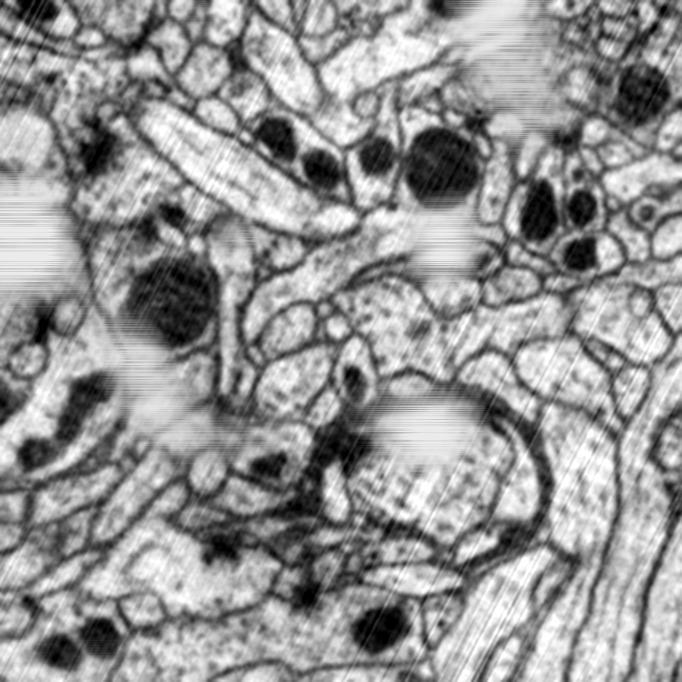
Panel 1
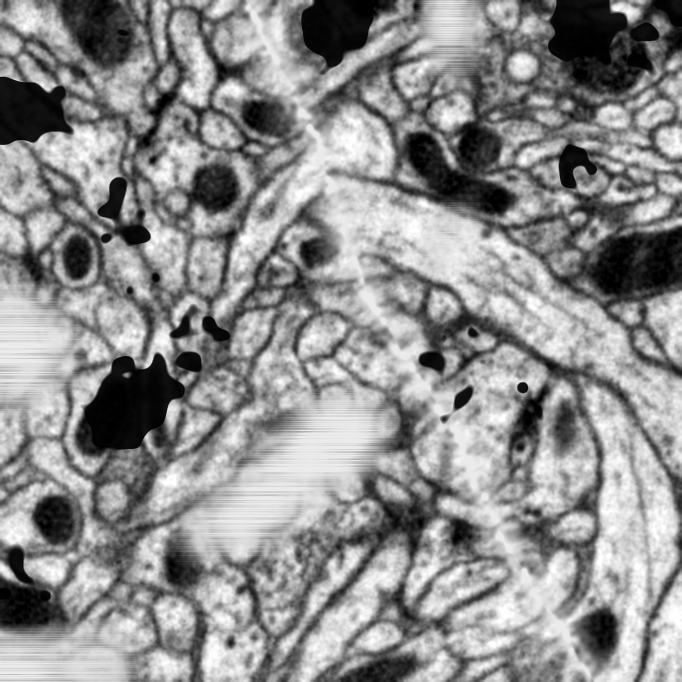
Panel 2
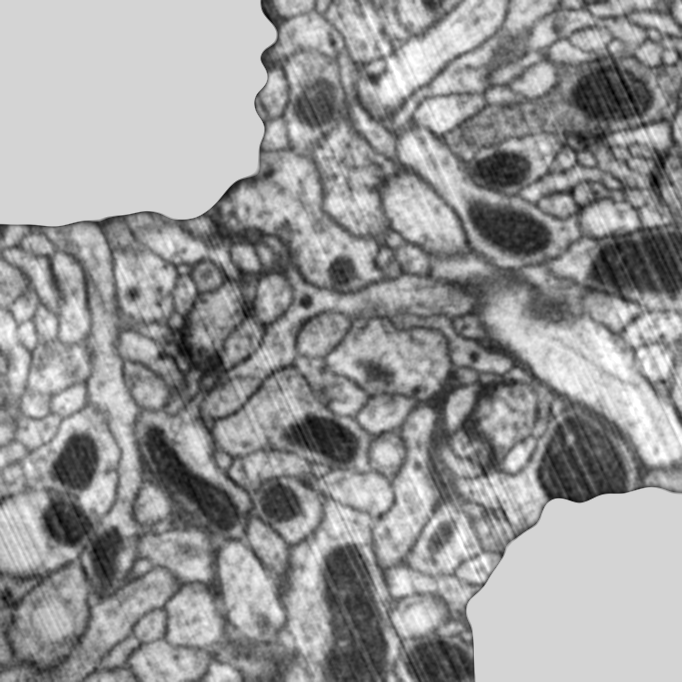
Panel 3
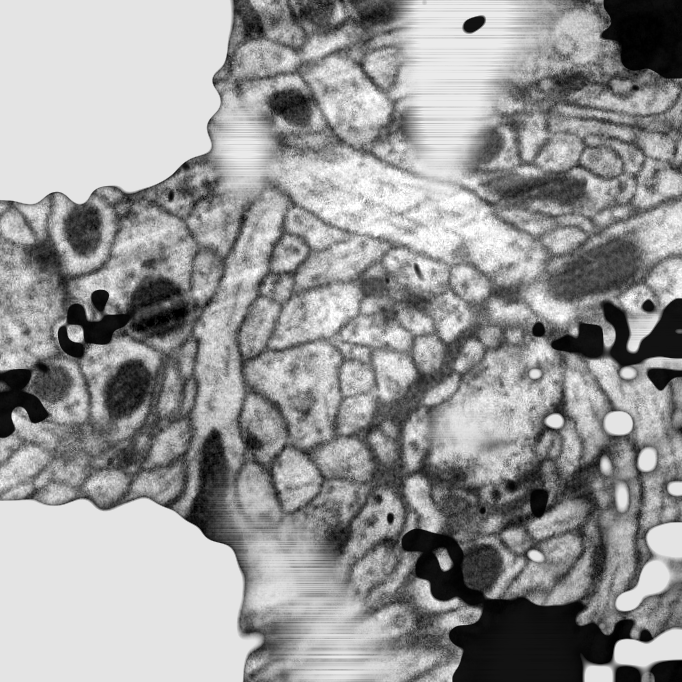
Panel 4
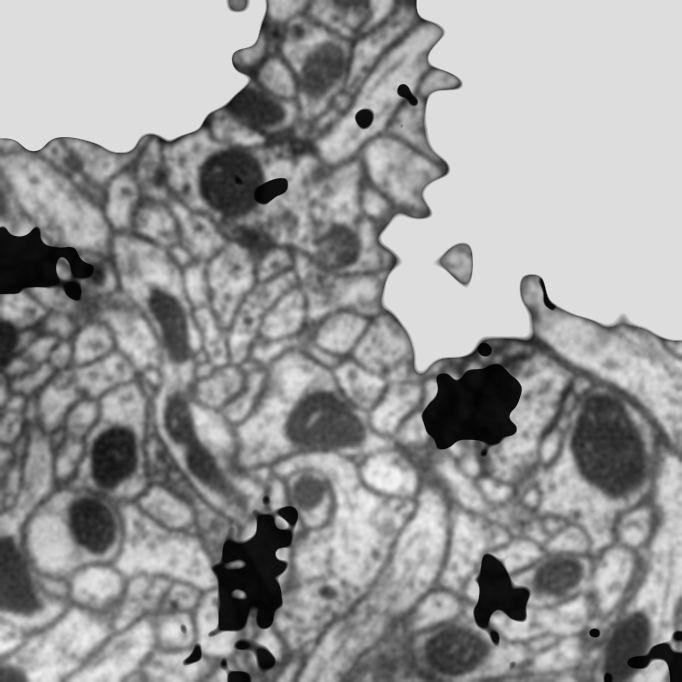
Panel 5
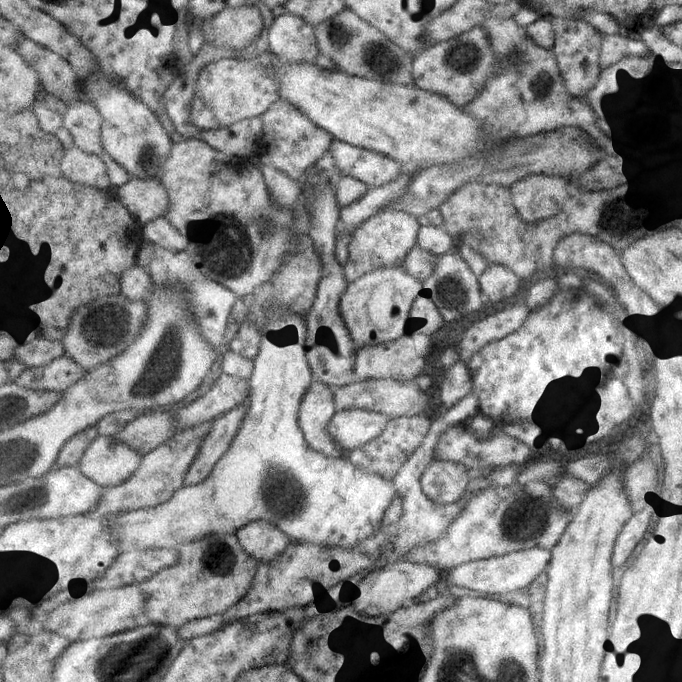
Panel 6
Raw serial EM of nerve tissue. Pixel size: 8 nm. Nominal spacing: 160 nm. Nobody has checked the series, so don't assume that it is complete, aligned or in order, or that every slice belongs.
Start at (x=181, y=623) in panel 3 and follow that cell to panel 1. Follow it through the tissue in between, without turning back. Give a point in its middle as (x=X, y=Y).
(x=144, y=612)

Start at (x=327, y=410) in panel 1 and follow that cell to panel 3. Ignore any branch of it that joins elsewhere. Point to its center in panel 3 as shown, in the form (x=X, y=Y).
(x=345, y=397)

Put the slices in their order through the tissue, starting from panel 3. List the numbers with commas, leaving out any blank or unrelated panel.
3, 5, 2, 4, 6, 1

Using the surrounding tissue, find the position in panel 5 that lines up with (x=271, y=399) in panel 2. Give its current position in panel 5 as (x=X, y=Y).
(x=290, y=388)

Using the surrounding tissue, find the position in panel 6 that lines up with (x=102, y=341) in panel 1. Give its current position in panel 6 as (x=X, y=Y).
(x=191, y=253)

